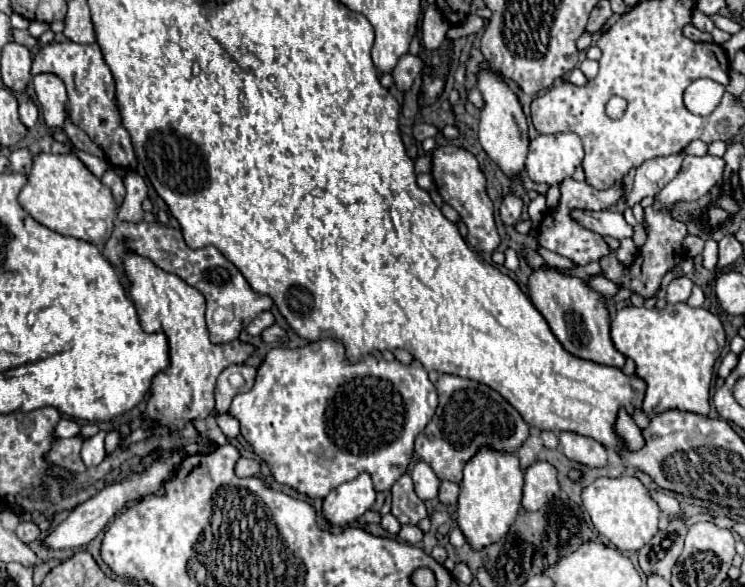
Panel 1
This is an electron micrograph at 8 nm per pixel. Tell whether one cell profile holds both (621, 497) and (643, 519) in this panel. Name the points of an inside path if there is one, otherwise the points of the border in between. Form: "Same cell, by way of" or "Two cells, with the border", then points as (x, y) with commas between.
Same cell, by way of (629, 508)

